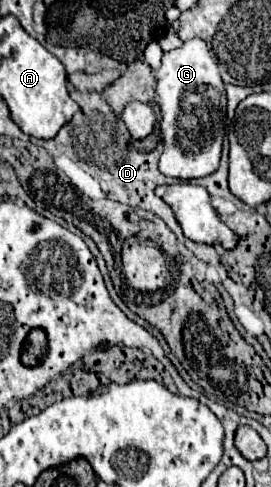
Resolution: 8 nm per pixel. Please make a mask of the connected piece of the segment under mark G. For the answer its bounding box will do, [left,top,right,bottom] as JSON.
[155,38,227,180]

